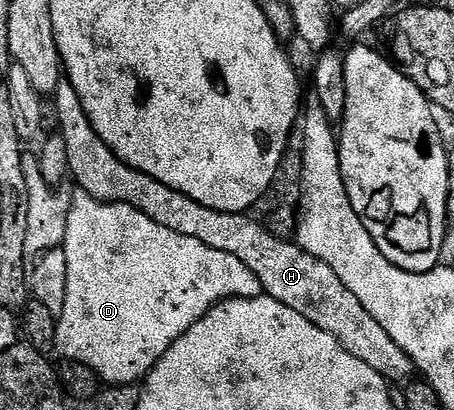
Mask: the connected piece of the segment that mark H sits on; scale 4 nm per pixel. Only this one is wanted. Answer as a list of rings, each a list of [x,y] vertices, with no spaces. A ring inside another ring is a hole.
[[[62,80],[54,91],[55,98],[59,131],[68,148],[69,171],[83,193],[99,202],[121,202],[132,206],[150,216],[150,220],[174,232],[182,232],[182,236],[194,236],[194,240],[202,240],[202,244],[210,244],[210,248],[238,256],[238,260],[258,276],[267,297],[286,304],[286,308],[294,308],[294,312],[306,316],[306,320],[333,334],[350,353],[358,356],[358,360],[370,364],[370,368],[389,380],[407,379],[407,374],[413,373],[414,363],[408,353],[388,335],[378,320],[374,320],[374,316],[370,316],[370,312],[366,312],[366,308],[362,308],[362,300],[358,300],[346,284],[336,281],[336,273],[326,263],[319,262],[295,241],[276,239],[267,225],[251,222],[247,213],[231,214],[206,208],[190,200],[190,196],[154,180],[154,176],[146,176],[127,166],[119,153],[115,149],[112,151],[100,139],[101,133],[90,124],[81,97],[71,82]]]

